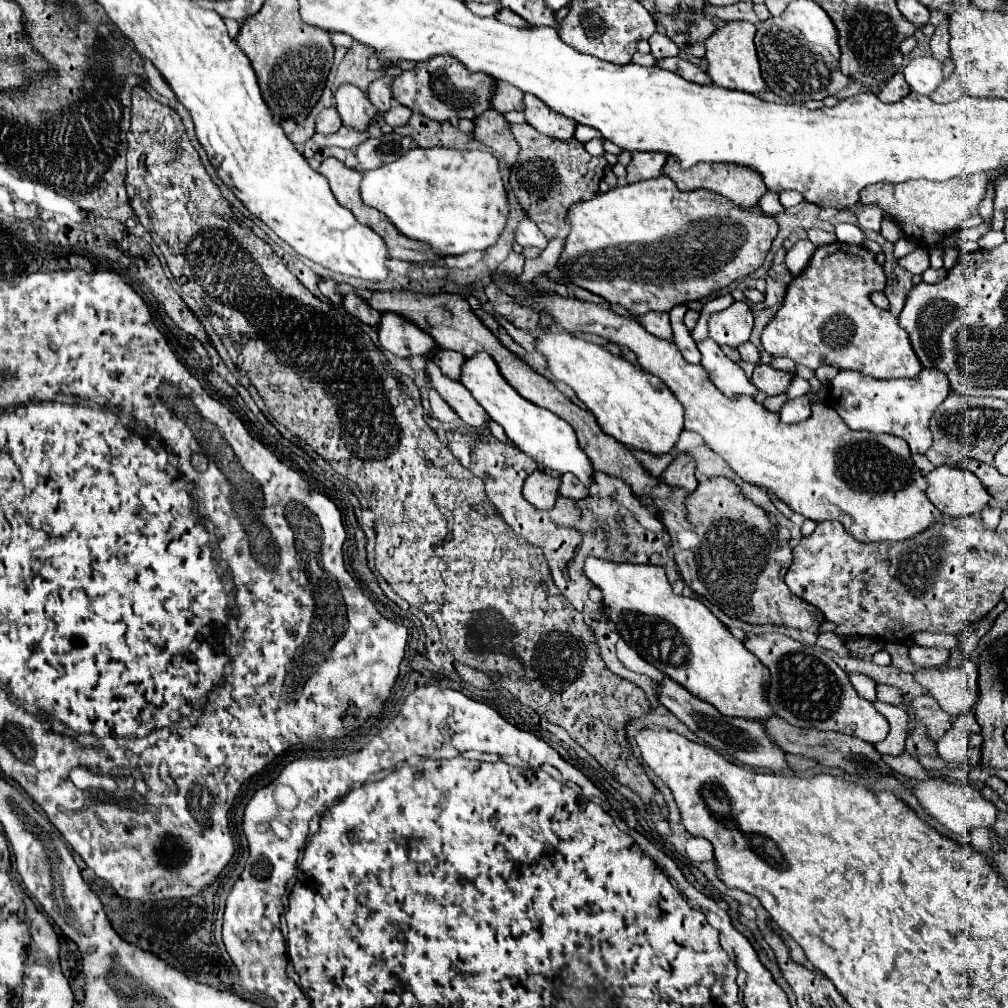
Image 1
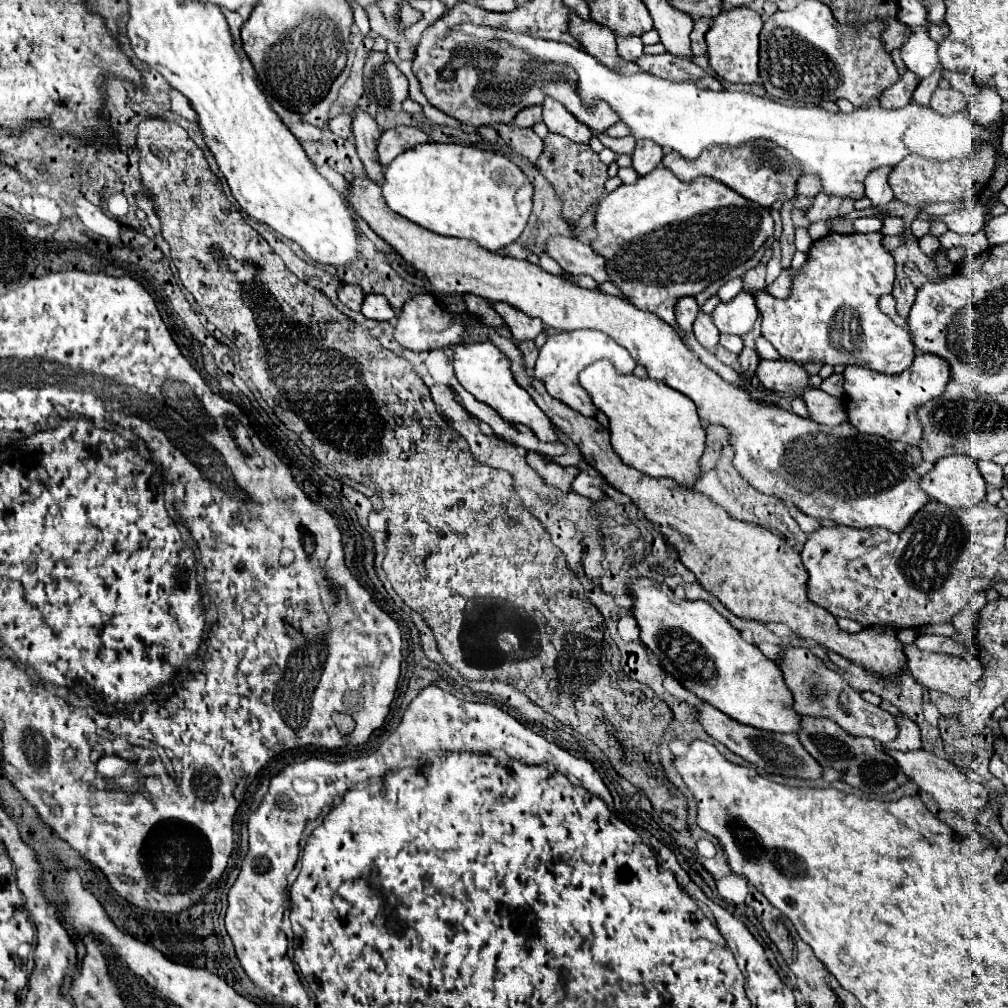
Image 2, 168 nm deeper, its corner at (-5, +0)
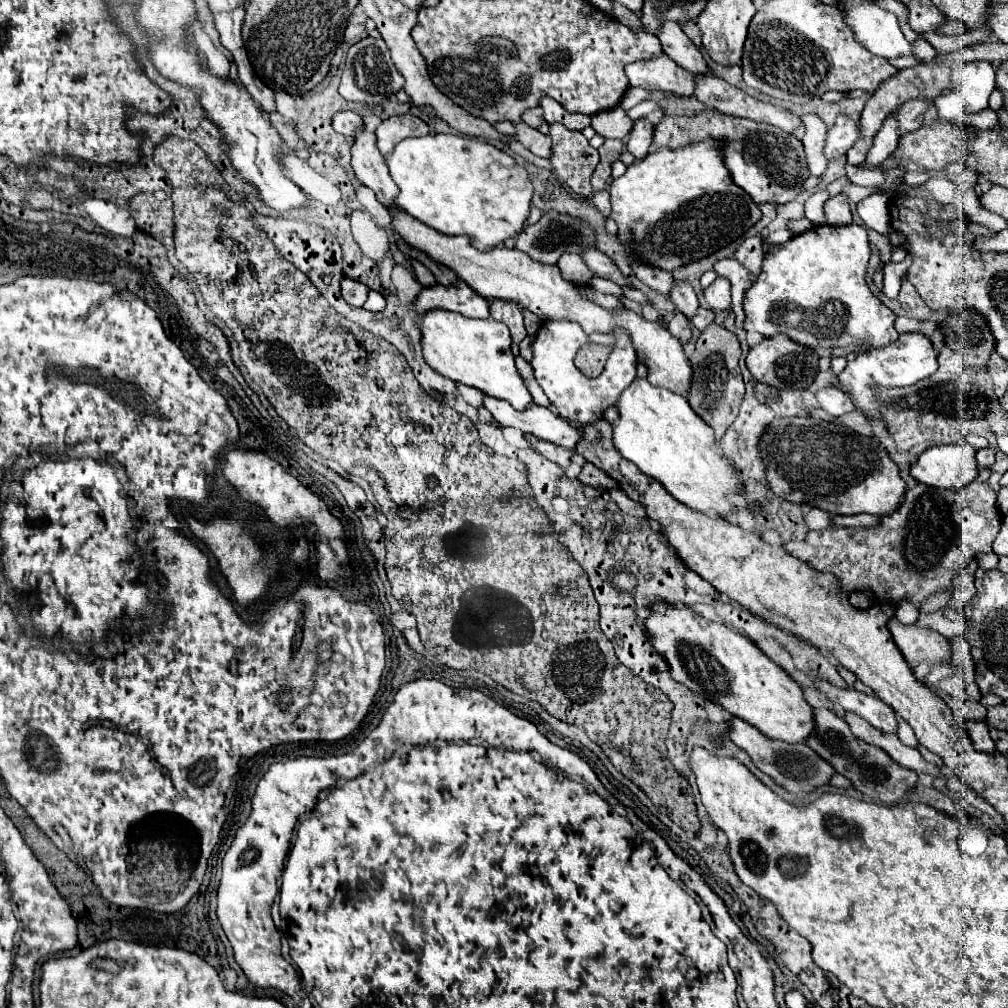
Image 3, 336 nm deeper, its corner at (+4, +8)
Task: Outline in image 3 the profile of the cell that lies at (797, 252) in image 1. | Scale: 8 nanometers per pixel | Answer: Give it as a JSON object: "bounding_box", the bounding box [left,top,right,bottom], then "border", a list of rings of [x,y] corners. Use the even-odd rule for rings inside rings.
{"bounding_box":[805,190,829,226],"border":[[[823,190],[823,192],[815,192],[815,194],[805,202],[805,216],[807,216],[815,226],[825,224],[823,204],[825,204],[827,198],[829,198],[829,194]]]}

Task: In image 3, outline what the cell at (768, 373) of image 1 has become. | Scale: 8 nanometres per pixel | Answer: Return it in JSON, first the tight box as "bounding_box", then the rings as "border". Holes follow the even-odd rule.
{"bounding_box":[747,336,817,388],"border":[[[785,336],[765,338],[759,346],[751,348],[747,354],[747,368],[755,376],[755,380],[773,386],[773,388],[809,388],[817,374],[817,356],[811,348],[799,348],[799,344],[791,344]]]}

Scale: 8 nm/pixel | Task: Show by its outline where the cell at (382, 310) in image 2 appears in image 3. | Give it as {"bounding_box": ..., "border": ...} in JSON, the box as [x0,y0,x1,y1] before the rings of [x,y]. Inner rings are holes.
{"bounding_box":[363,290,385,312],"border":[[[369,290],[369,296],[367,296],[367,302],[363,304],[363,308],[371,310],[371,312],[381,312],[385,308],[385,298],[381,292],[377,290]]]}

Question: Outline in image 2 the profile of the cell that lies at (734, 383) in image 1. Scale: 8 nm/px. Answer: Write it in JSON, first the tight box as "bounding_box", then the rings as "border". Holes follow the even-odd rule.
{"bounding_box":[694,310,718,352],"border":[[[702,310],[698,312],[696,320],[694,320],[694,336],[698,338],[698,342],[708,348],[710,352],[714,352],[714,344],[718,344],[718,328],[712,324],[710,314],[704,314]]]}

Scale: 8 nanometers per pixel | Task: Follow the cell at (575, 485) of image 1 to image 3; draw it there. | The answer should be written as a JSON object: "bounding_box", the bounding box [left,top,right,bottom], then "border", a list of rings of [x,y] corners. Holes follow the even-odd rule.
{"bounding_box":[579,462,619,490],"border":[[[589,462],[581,468],[581,472],[579,472],[579,480],[581,480],[585,486],[591,486],[591,488],[603,488],[603,490],[619,488],[615,482],[609,480],[609,476],[607,476],[603,470],[595,468],[595,466],[589,464]]]}

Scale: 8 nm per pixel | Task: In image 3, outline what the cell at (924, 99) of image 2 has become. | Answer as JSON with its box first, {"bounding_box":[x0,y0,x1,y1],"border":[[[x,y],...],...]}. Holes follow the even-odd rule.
{"bounding_box":[865,110,899,168],"border":[[[895,110],[885,118],[881,130],[875,134],[873,146],[869,148],[867,158],[865,158],[865,166],[879,168],[881,162],[887,160],[895,152],[897,144],[899,144],[899,120],[897,120],[897,110]]]}

